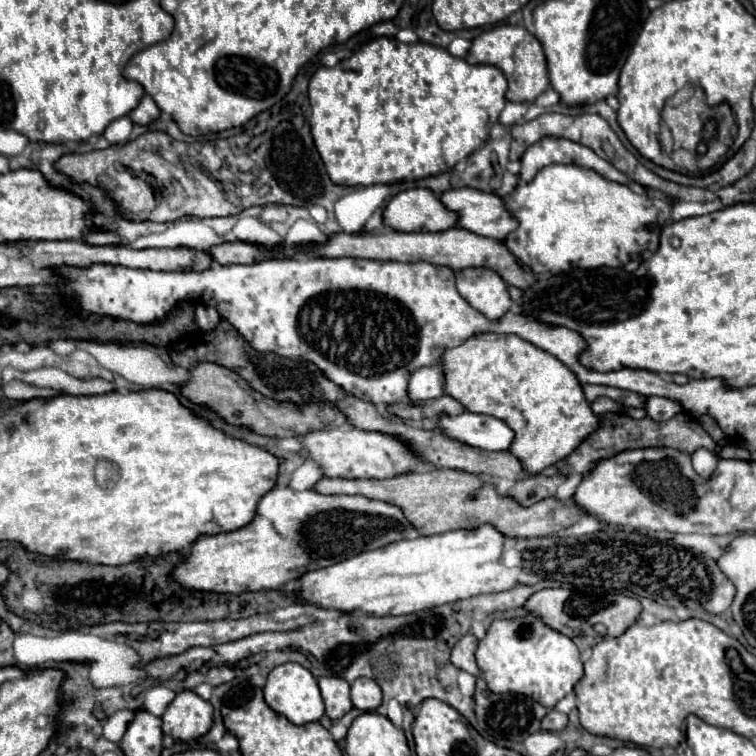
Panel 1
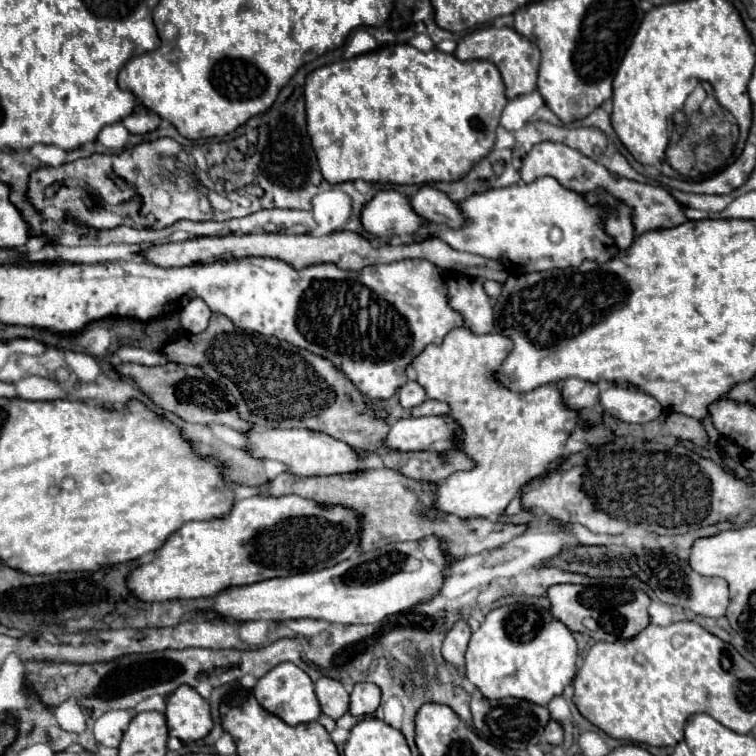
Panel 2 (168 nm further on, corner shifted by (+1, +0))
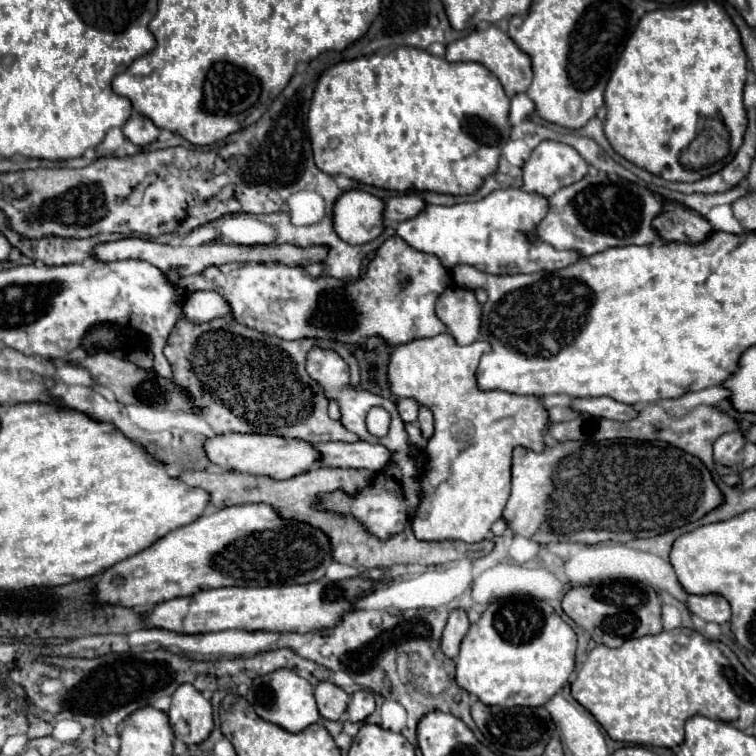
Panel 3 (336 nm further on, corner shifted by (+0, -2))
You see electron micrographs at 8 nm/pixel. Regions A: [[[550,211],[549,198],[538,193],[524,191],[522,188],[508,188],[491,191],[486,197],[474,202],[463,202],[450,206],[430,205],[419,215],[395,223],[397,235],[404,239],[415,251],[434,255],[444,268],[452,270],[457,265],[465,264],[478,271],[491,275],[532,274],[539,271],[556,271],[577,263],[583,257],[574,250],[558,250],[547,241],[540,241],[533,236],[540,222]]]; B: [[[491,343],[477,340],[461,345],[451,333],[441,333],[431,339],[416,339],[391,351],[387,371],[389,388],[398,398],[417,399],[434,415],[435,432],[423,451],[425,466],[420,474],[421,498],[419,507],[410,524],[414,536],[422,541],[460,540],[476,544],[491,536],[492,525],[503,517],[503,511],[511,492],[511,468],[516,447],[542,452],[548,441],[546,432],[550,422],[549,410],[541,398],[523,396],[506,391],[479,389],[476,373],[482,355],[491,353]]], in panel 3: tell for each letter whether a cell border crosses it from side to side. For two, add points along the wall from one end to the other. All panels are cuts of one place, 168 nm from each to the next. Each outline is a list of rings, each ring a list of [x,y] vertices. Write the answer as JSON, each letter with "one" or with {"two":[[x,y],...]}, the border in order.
{"A":"one","B":"one"}

